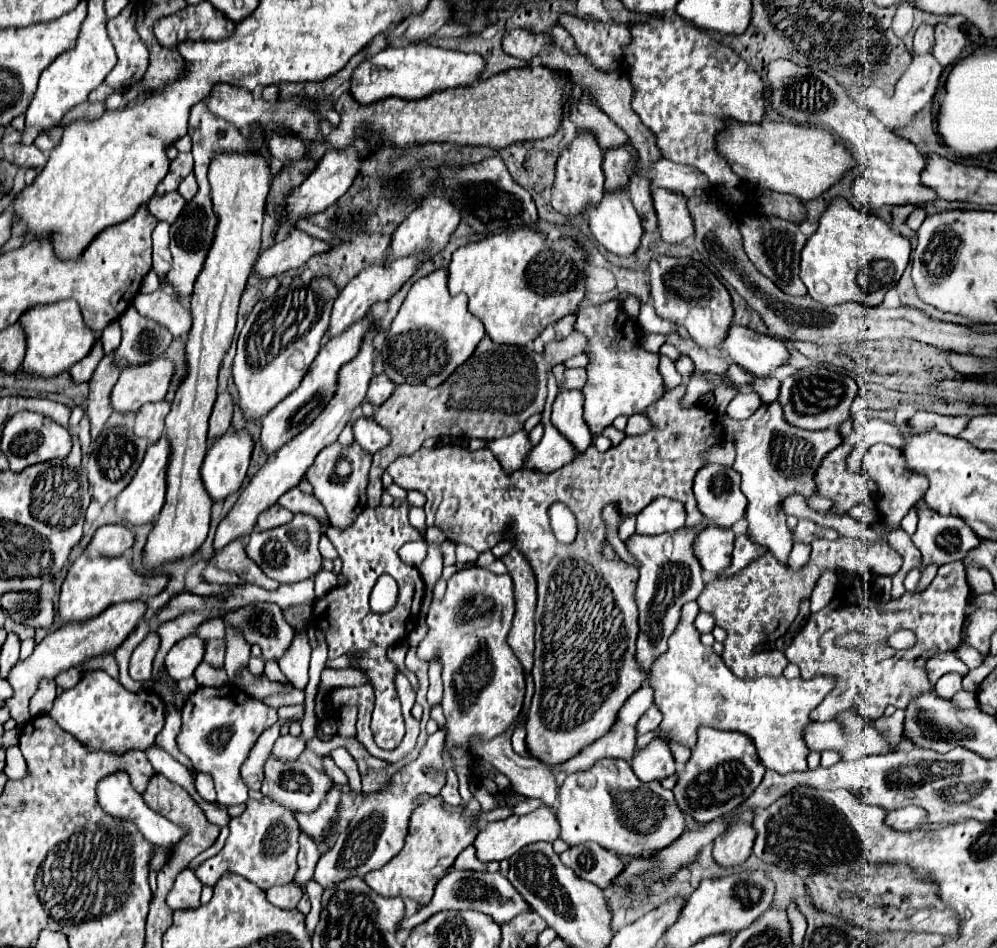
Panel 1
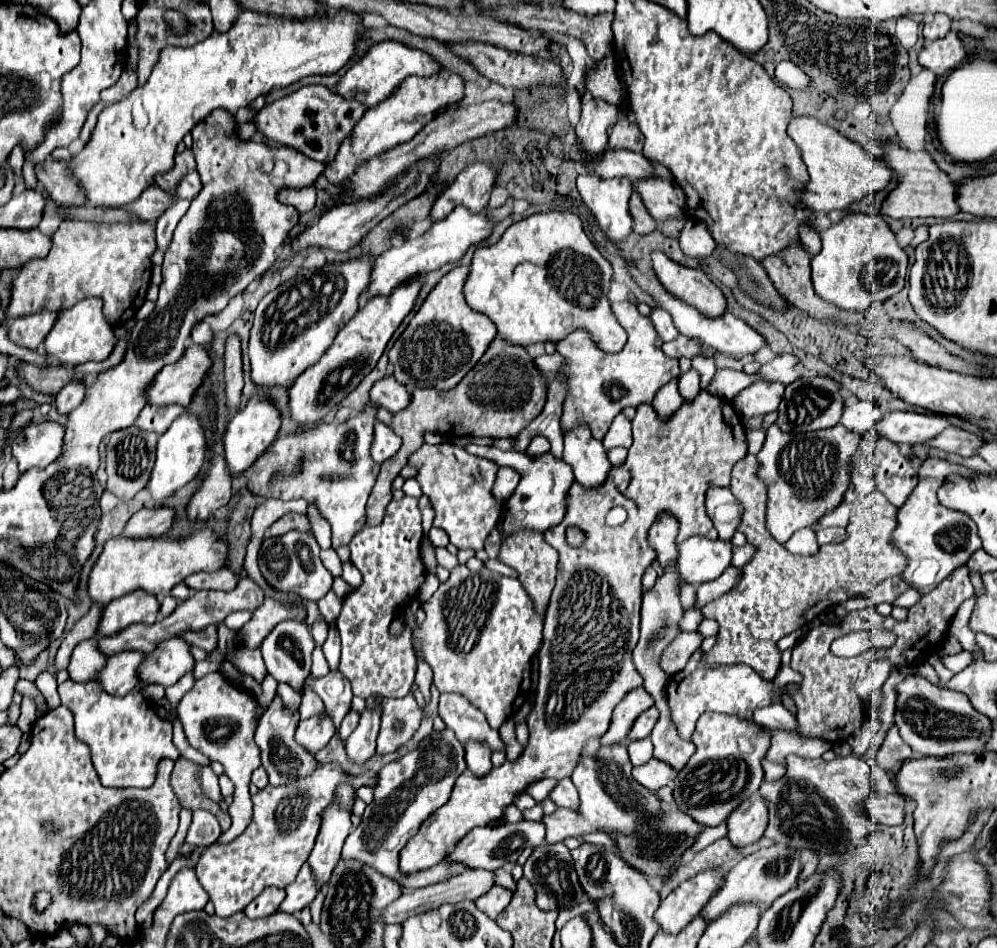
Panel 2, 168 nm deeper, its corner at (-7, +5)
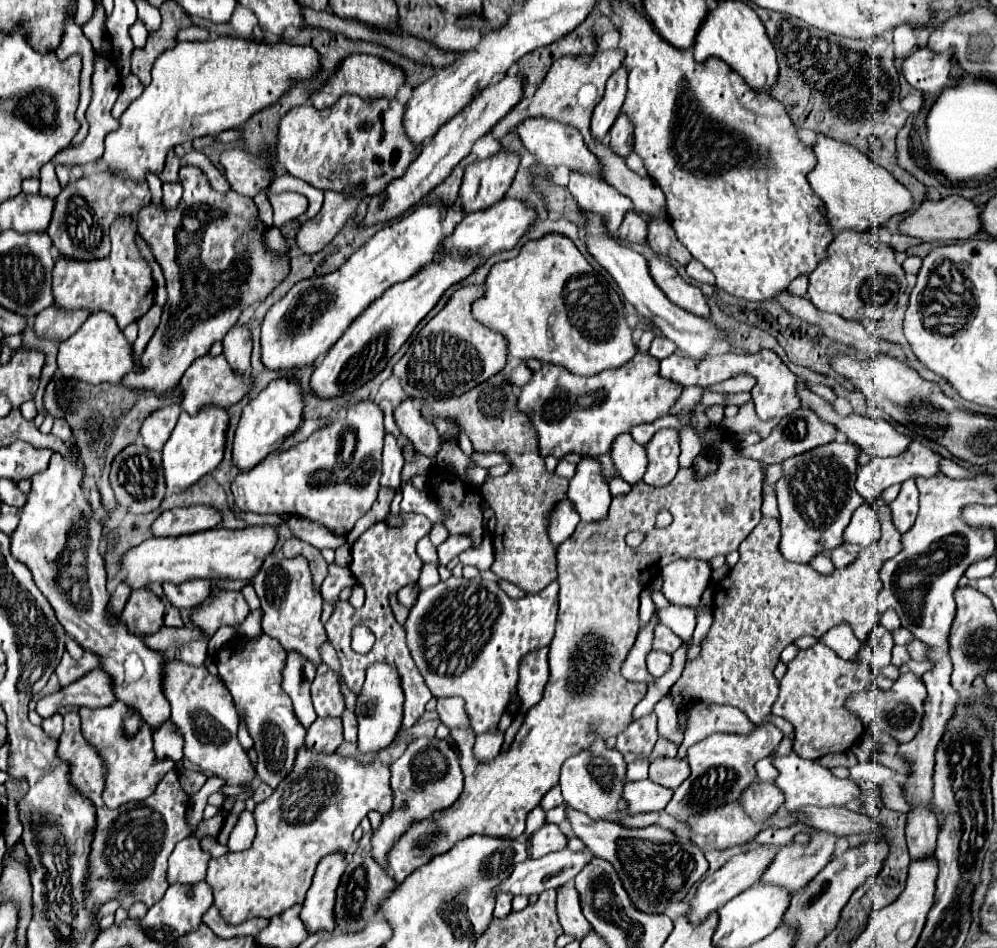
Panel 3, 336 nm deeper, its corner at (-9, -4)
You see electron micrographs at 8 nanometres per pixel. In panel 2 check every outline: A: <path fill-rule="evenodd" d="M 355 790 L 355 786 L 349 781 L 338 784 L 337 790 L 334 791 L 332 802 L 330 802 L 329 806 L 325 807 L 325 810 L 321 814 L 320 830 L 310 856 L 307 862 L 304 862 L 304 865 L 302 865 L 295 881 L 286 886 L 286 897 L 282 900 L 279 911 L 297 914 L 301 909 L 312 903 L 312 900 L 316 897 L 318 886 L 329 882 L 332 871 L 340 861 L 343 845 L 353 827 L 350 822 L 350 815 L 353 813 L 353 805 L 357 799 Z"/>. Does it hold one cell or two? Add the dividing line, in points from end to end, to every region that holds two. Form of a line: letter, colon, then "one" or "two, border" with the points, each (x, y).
A: two, border (308, 862), (310, 872), (318, 885)

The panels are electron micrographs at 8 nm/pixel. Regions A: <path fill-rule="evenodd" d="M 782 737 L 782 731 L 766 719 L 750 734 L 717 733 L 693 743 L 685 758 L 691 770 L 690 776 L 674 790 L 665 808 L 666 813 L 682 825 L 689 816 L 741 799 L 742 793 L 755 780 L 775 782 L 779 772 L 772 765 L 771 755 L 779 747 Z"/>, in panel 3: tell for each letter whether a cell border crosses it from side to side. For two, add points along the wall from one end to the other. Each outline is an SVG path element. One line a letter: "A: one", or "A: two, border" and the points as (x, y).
A: two, border (770, 757), (762, 757), (754, 765), (757, 779)

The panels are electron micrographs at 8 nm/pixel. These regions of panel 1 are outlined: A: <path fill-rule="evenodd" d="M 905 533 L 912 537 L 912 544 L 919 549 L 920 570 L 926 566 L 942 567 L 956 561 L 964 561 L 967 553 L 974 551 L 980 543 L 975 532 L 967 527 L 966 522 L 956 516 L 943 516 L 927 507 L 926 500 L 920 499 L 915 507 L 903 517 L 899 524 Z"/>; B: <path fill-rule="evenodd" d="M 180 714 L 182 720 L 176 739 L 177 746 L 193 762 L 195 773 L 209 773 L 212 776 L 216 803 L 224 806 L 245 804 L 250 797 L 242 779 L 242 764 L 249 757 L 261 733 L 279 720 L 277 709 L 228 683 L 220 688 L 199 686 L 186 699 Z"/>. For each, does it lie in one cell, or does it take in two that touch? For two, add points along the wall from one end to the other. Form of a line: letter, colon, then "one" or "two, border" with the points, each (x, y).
A: two, border (914, 507), (917, 522), (915, 530), (911, 535)
B: one

